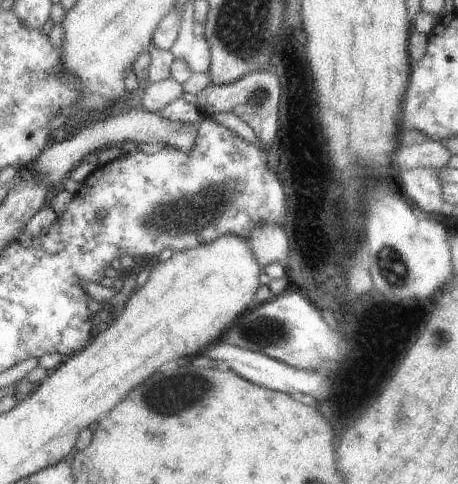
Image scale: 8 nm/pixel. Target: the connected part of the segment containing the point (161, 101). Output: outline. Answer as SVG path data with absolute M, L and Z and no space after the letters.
M170 77L154 83L148 83L141 87L141 95L137 100L138 104L147 111L157 111L169 102L181 98L183 94L182 84L177 83Z

